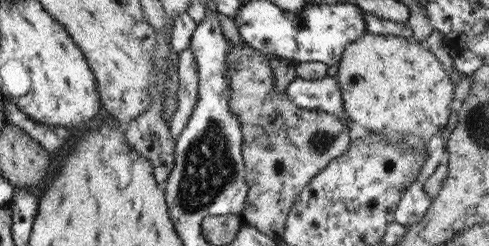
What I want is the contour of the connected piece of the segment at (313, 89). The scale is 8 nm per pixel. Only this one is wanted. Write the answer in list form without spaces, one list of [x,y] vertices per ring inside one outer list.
[[[333,76],[311,81],[295,77],[287,90],[290,101],[300,109],[323,111],[343,120],[347,127],[352,122],[344,111],[341,90]]]

